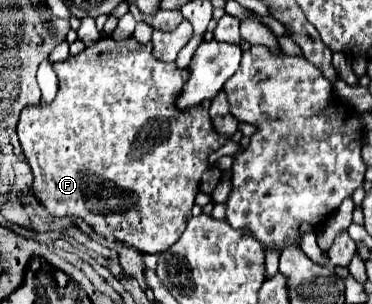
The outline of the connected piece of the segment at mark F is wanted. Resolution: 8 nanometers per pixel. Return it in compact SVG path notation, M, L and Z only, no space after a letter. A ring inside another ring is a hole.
M104 37L92 47L86 47L78 55L70 55L62 63L54 63L54 71L58 75L58 95L52 103L38 103L38 105L28 105L22 109L20 119L16 123L16 133L22 145L22 151L26 155L26 161L32 167L34 173L34 193L40 199L40 203L46 207L46 211L54 217L64 217L64 215L74 215L84 219L98 235L102 237L114 237L124 241L126 245L144 251L144 253L162 253L170 245L174 245L180 235L186 229L186 223L192 215L194 207L194 197L198 195L198 183L204 171L210 167L208 157L218 151L224 143L230 141L230 135L220 135L210 121L208 109L204 107L190 107L188 111L180 111L176 107L176 95L180 95L184 83L188 81L188 69L180 69L176 63L164 63L152 55L152 43L140 45L134 37L114 41L112 37Z

